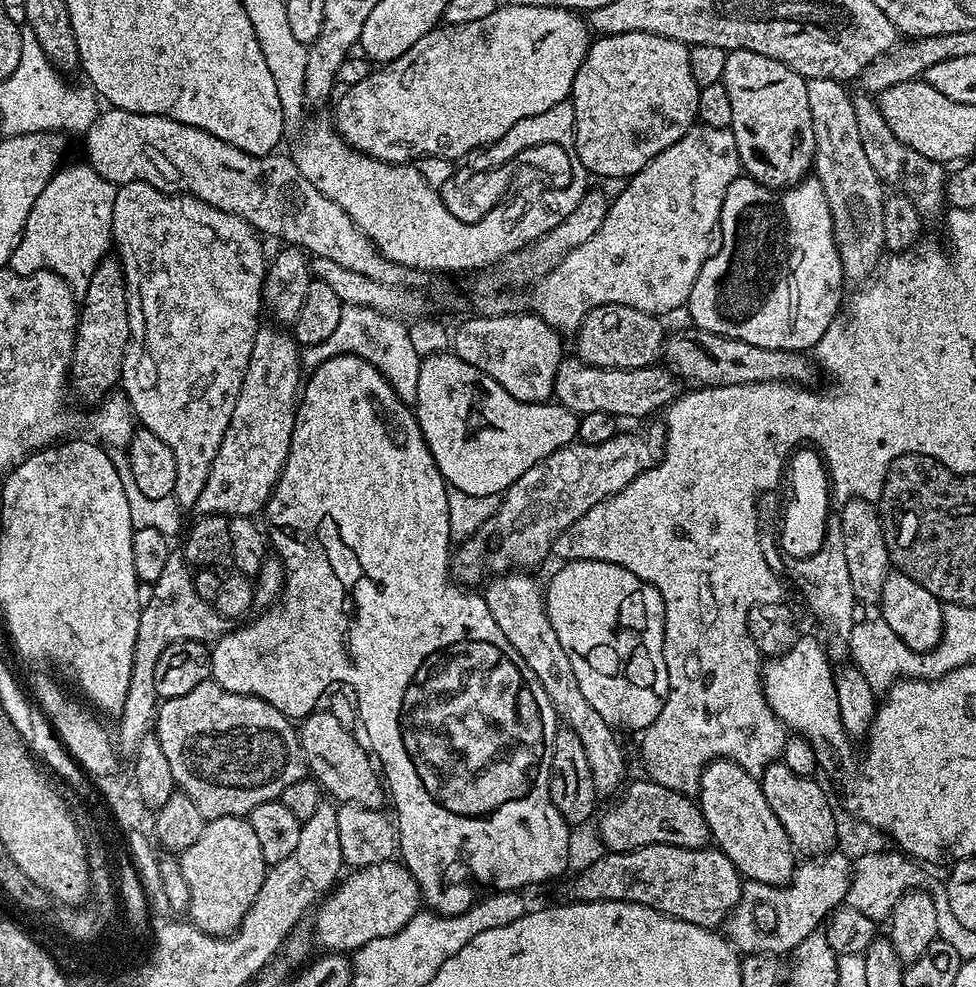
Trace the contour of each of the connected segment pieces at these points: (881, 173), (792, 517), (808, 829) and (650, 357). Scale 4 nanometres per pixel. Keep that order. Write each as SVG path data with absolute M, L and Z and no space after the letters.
M856 94L852 101L862 150L866 153L870 166L874 166L874 174L878 174L880 181L889 189L910 198L910 202L914 202L914 206L920 211L921 217L936 216L940 211L943 213L946 208L945 165L926 158L926 154L918 154L918 150L906 146L906 142L898 142L898 138L894 138L894 130L886 126L886 118L882 118L879 103L871 95Z
M810 446L795 449L786 466L786 484L787 480L790 492L784 508L784 522L778 546L785 557L792 560L804 559L821 548L830 518L828 513L828 506L830 502L832 503L830 477L819 451Z
M783 762L765 768L758 779L762 794L766 794L766 802L770 802L770 810L774 810L778 822L782 822L782 830L786 830L793 849L801 857L819 858L837 847L836 812L824 794L819 779L794 774L794 770Z
M621 304L598 306L582 318L574 333L575 355L582 362L599 368L650 368L661 359L666 331L657 317Z

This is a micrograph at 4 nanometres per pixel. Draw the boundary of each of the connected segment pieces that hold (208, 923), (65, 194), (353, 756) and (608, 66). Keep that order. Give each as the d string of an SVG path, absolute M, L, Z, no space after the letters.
M223 816L207 821L194 846L179 853L182 875L190 890L186 909L191 923L211 936L231 936L250 910L258 890L262 890L266 865L254 826L243 816Z
M81 162L73 168L61 167L38 194L30 218L26 218L24 237L14 250L11 271L25 276L31 272L57 272L73 292L83 294L90 286L90 276L98 262L113 247L112 219L117 185L111 184L91 164Z
M313 710L298 724L300 748L304 752L307 771L327 795L329 792L333 796L333 801L340 804L357 804L363 808L383 809L383 804L386 804L386 784L369 749L352 737L353 729L342 726L342 722L334 718L332 711L320 711Z
M627 32L617 36L600 36L589 43L586 58L582 62L582 66L578 66L578 74L574 74L572 79L572 95L570 97L572 113L574 114L578 158L589 174L593 177L624 176L623 178L631 178L634 174L638 174L638 170L642 170L647 166L654 157L662 154L662 150L666 150L666 146L674 146L674 142L678 142L678 138L685 136L697 123L698 94L701 88L694 82L694 73L690 71L690 54L688 50L689 45L687 44L670 38L662 38L658 34L646 34L645 32Z

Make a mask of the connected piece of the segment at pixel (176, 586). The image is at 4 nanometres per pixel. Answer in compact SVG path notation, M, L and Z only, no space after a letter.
M173 550L170 558L166 562L166 566L162 569L162 575L152 583L154 594L151 597L151 603L140 609L140 625L138 626L138 638L134 642L134 666L130 670L130 690L126 694L126 702L122 706L122 710L118 713L120 720L120 740L118 736L118 748L125 757L135 757L138 750L138 742L142 742L142 738L149 735L153 729L156 718L156 710L158 707L158 697L156 687L154 686L154 666L158 666L158 658L162 654L162 650L166 650L166 646L170 646L174 642L182 642L183 640L198 640L201 642L215 642L229 631L229 621L217 614L215 607L209 601L198 598L198 590L196 589L196 581L194 572L186 563L183 555L179 551Z

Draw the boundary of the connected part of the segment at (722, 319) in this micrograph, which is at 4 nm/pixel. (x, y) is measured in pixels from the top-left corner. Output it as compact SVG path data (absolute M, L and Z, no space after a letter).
M741 174L726 186L718 243L712 257L702 266L694 290L690 290L686 312L692 315L691 323L695 327L710 334L750 342L750 346L804 352L815 349L830 322L841 315L844 287L842 258L834 242L834 222L830 218L830 202L826 202L822 182L805 178L791 188L777 190Z

